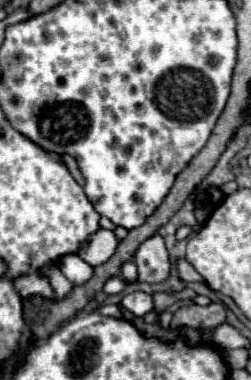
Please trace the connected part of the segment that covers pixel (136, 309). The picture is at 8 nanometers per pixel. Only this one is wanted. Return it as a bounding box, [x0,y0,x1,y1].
[121,291,153,317]

